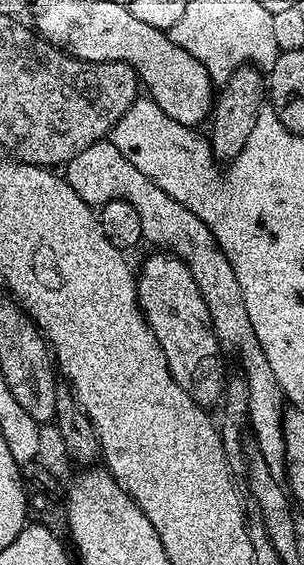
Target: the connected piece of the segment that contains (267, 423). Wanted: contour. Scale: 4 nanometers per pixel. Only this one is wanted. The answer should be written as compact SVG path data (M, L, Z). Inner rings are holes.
M111 141L89 145L83 153L79 153L72 161L64 164L63 178L66 183L71 185L71 189L75 189L75 193L79 193L83 202L94 209L116 199L126 199L135 209L135 213L139 213L139 225L143 225L142 240L146 244L154 243L157 246L154 248L165 253L172 253L185 262L191 277L195 279L195 285L199 285L199 293L203 293L203 301L207 305L207 313L211 317L211 325L217 334L217 339L230 356L233 354L237 358L237 363L241 366L238 367L240 374L245 376L249 386L247 389L248 426L251 428L251 439L257 442L256 452L259 452L265 462L270 465L284 464L285 434L281 428L281 420L287 410L287 400L281 393L279 381L275 381L275 373L271 370L271 364L267 362L267 357L259 345L259 337L255 337L255 329L251 329L251 317L247 317L247 305L243 301L243 289L239 289L239 277L235 277L235 269L231 269L231 261L227 261L227 257L221 246L215 241L211 229L207 229L207 225L203 225L203 221L199 221L199 217L195 217L195 213L191 213L191 209L179 205L179 201L175 201L175 197L163 193L163 189L159 189L159 185L155 185L155 181L151 181L151 177L143 177L143 173L139 173L139 169L135 169L135 165L131 165L131 161L127 161L127 157L123 157L123 153L119 153L119 149Z

